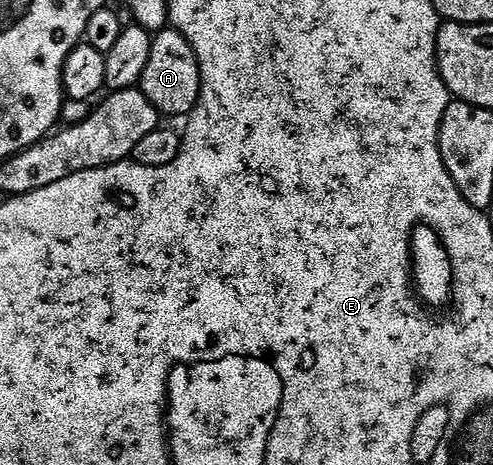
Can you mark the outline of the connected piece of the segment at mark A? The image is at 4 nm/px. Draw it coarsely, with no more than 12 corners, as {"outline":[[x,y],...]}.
{"outline":[[187,37],[151,39],[141,89],[160,115],[199,103],[199,61]]}

